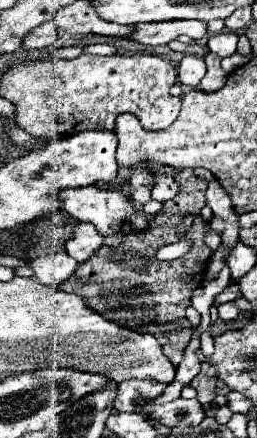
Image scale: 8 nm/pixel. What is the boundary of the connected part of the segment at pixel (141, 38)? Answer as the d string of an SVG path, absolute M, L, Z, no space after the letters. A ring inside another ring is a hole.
M161 21L161 23L141 23L133 25L133 33L127 37L143 45L165 45L179 35L189 35L191 39L203 39L207 35L205 21Z

